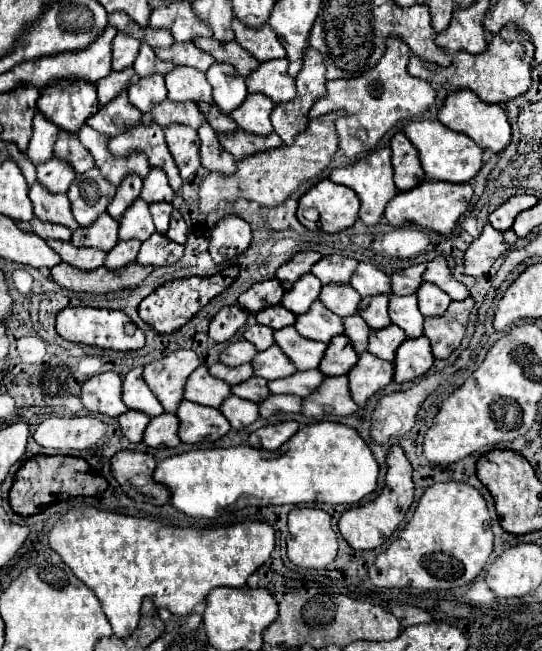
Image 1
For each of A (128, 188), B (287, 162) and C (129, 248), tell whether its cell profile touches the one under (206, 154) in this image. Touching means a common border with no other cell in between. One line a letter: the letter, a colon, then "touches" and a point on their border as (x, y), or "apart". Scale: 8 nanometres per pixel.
A: apart
B: touches (221, 174)
C: apart

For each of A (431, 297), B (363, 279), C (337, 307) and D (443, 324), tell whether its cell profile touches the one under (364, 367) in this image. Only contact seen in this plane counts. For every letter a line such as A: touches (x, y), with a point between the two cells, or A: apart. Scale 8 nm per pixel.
A: apart
B: apart
C: apart
D: apart

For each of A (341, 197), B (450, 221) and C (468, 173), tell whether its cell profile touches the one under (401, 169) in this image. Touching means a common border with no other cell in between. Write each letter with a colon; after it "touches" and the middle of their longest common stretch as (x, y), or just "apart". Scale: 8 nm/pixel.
A: apart
B: touches (413, 187)
C: touches (417, 153)

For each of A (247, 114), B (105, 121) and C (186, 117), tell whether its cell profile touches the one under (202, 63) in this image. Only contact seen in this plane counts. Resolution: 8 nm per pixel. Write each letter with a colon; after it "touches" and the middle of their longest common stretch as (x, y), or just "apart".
A: apart
B: apart
C: apart

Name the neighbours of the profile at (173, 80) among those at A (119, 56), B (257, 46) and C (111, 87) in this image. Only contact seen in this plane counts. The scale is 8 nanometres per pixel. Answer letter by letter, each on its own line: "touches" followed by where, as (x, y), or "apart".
A: apart
B: apart
C: apart

